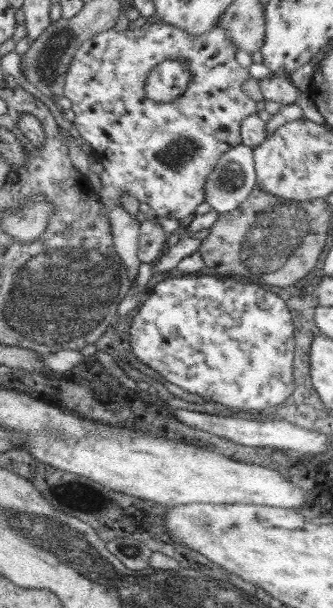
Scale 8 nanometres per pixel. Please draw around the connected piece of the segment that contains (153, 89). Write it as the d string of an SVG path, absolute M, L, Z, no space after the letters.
M166 60L149 72L143 89L149 99L168 104L179 99L190 83L191 72L185 60Z

